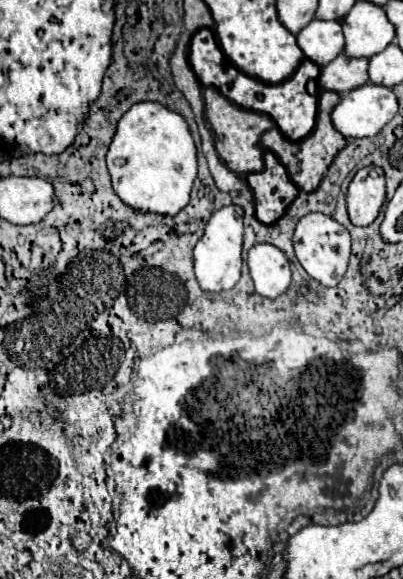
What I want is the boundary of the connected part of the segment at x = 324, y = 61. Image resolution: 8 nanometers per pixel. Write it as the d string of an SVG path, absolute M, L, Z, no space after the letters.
M310 21L298 35L298 47L318 67L328 65L344 47L344 35L338 21Z

